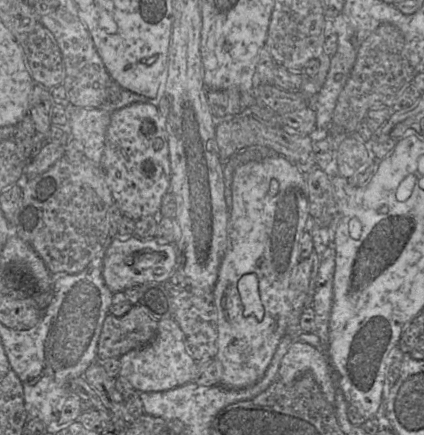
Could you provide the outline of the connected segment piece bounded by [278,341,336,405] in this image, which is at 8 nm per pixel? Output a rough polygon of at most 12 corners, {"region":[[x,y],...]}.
{"region":[[293,341],[278,380],[290,384],[313,376],[334,405],[336,389],[327,354]]}

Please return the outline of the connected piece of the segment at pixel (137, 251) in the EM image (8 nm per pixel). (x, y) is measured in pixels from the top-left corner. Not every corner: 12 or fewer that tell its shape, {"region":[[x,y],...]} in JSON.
{"region":[[115,236],[102,275],[115,293],[164,283],[176,267],[174,244]]}

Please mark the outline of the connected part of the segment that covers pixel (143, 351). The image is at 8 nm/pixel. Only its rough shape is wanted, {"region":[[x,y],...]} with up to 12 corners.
{"region":[[173,318],[120,358],[140,392],[193,381],[197,362]]}

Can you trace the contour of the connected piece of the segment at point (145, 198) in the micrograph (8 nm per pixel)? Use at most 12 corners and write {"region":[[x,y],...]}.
{"region":[[158,107],[111,113],[100,166],[113,203],[158,215],[171,177]]}

